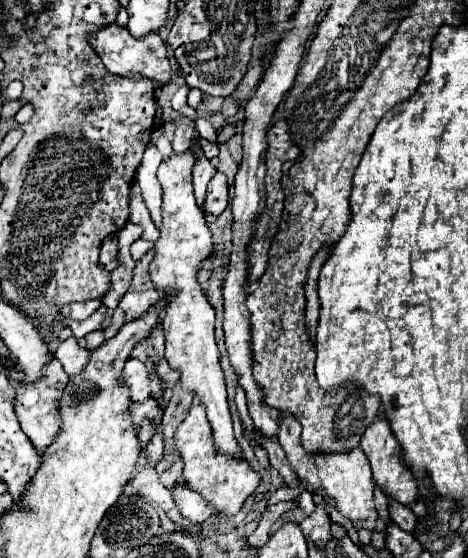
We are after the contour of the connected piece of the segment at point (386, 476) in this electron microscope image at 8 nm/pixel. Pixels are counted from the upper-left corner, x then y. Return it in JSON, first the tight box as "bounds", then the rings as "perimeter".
{"bounds":[361,416,417,506],"perimeter":[[[375,416],[375,422],[365,430],[363,438],[361,438],[361,450],[367,454],[369,462],[371,462],[371,470],[373,470],[373,478],[375,484],[391,498],[399,500],[405,506],[411,506],[417,500],[417,484],[415,484],[415,476],[409,470],[409,466],[403,462],[401,454],[399,454],[399,442],[395,442],[395,436],[391,434],[391,426],[387,424],[385,416]]]}

